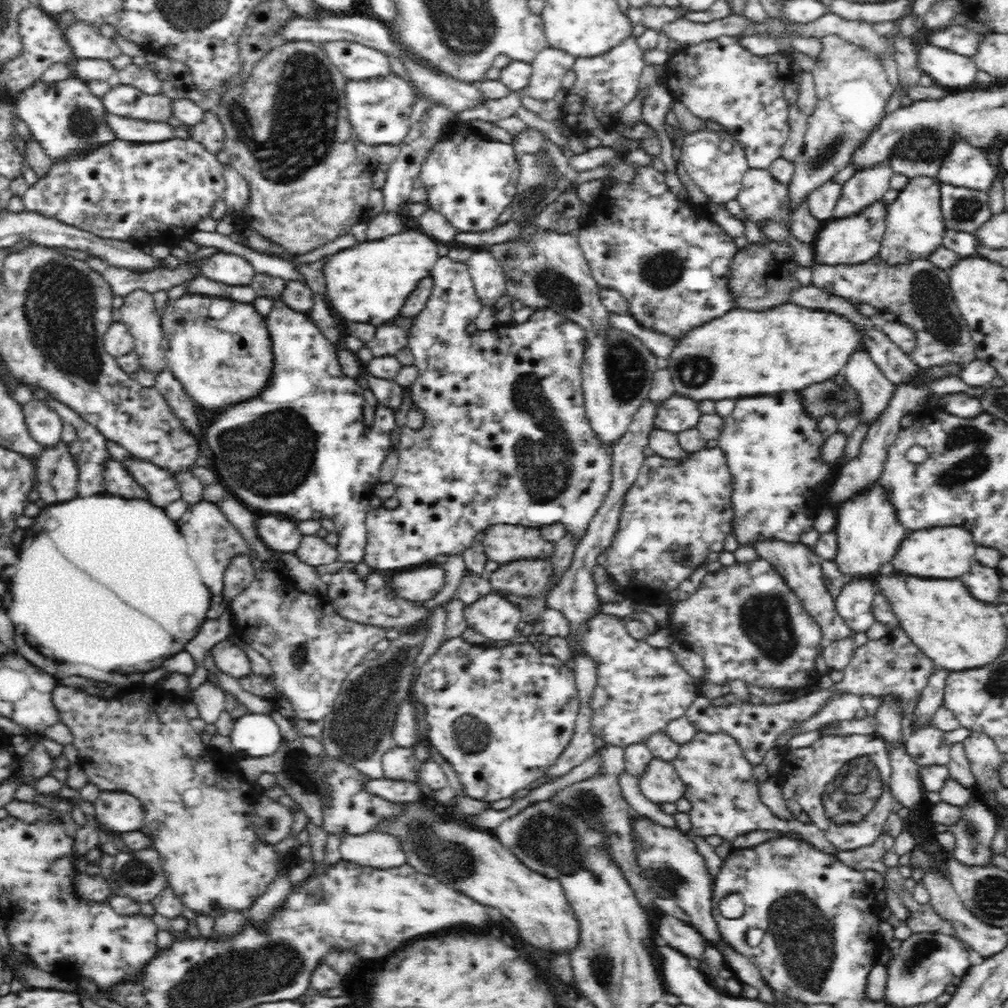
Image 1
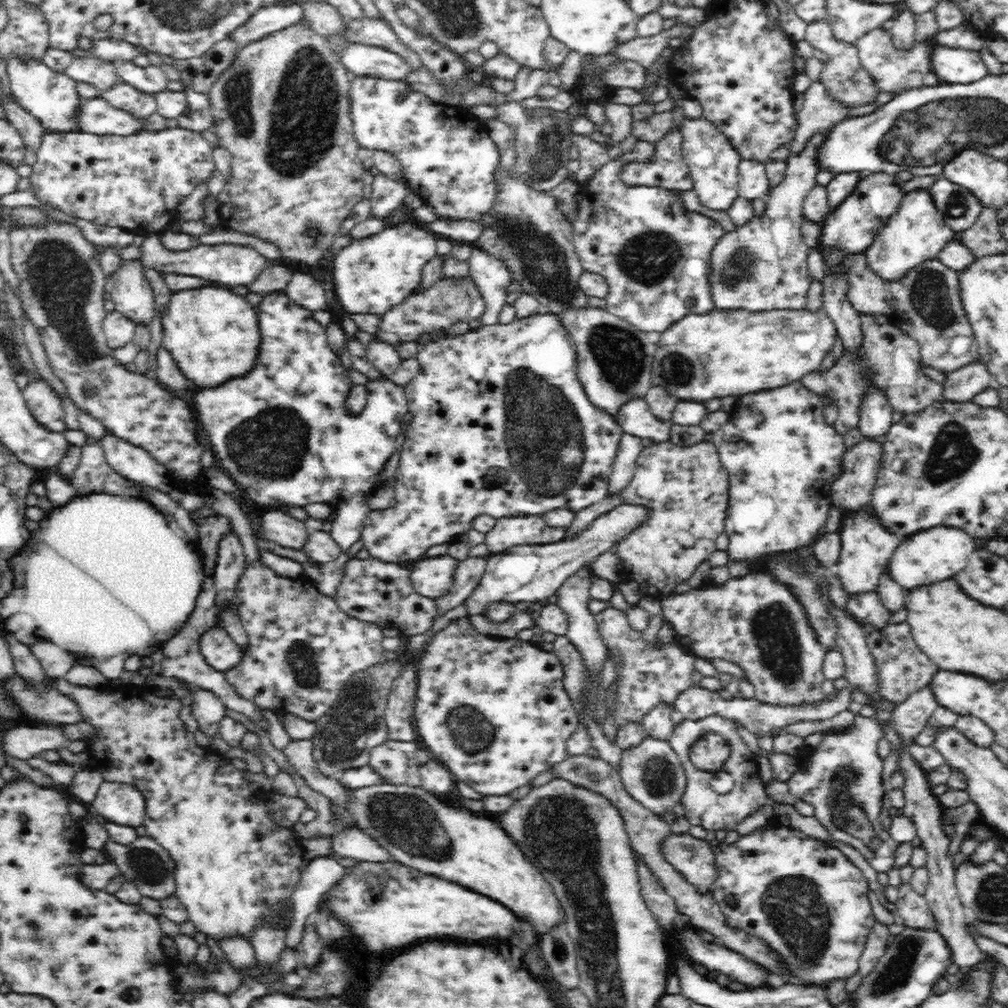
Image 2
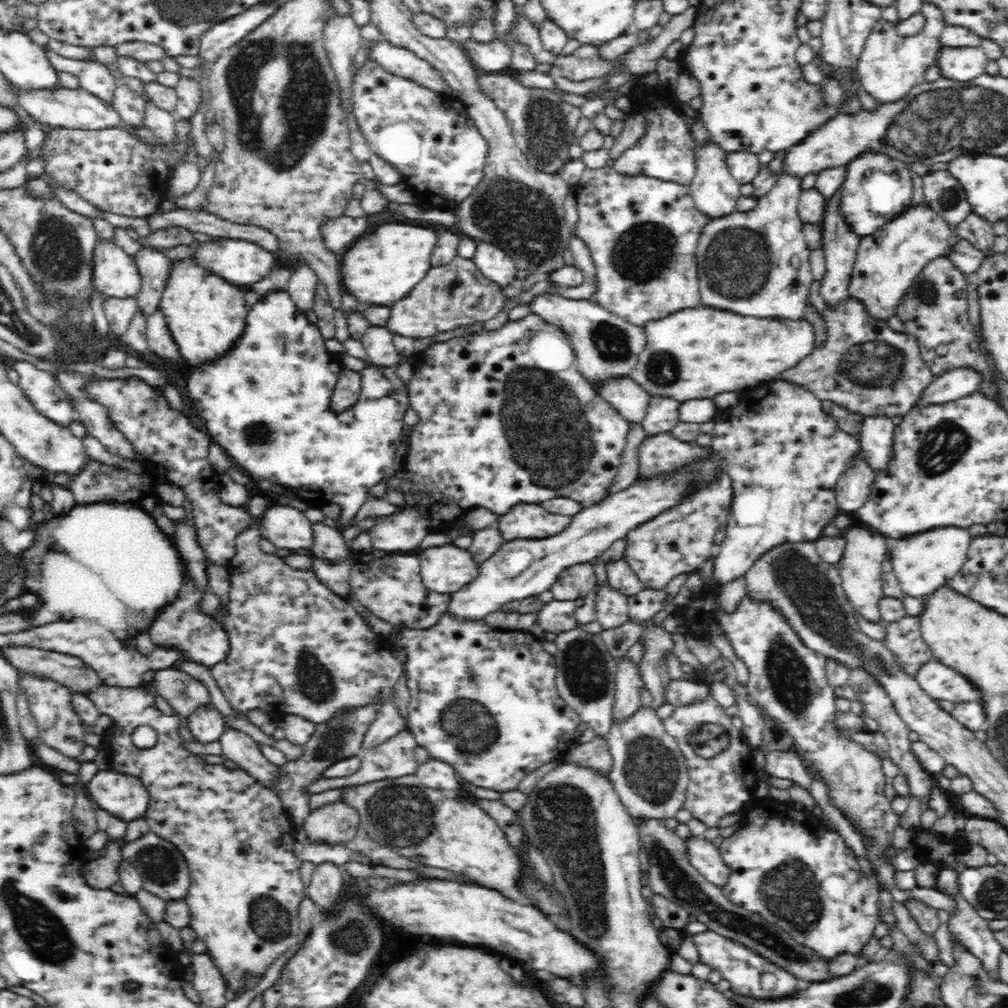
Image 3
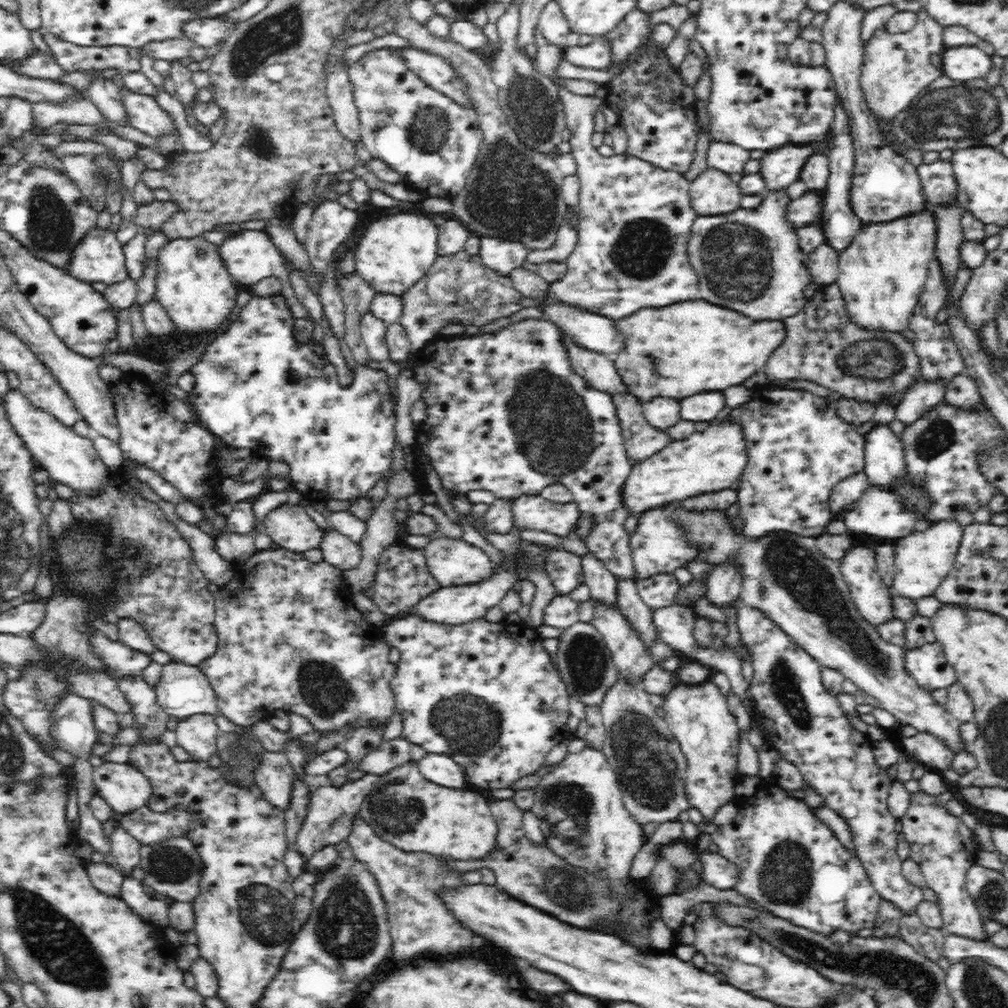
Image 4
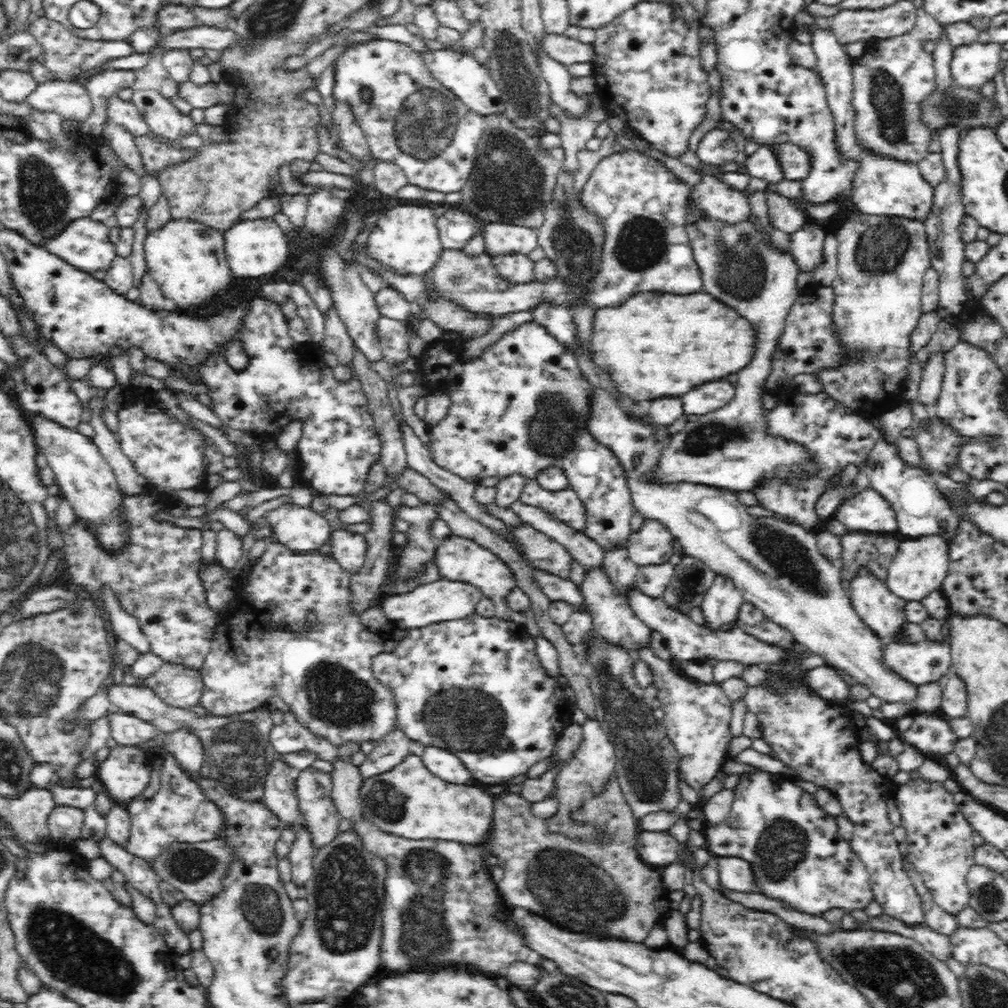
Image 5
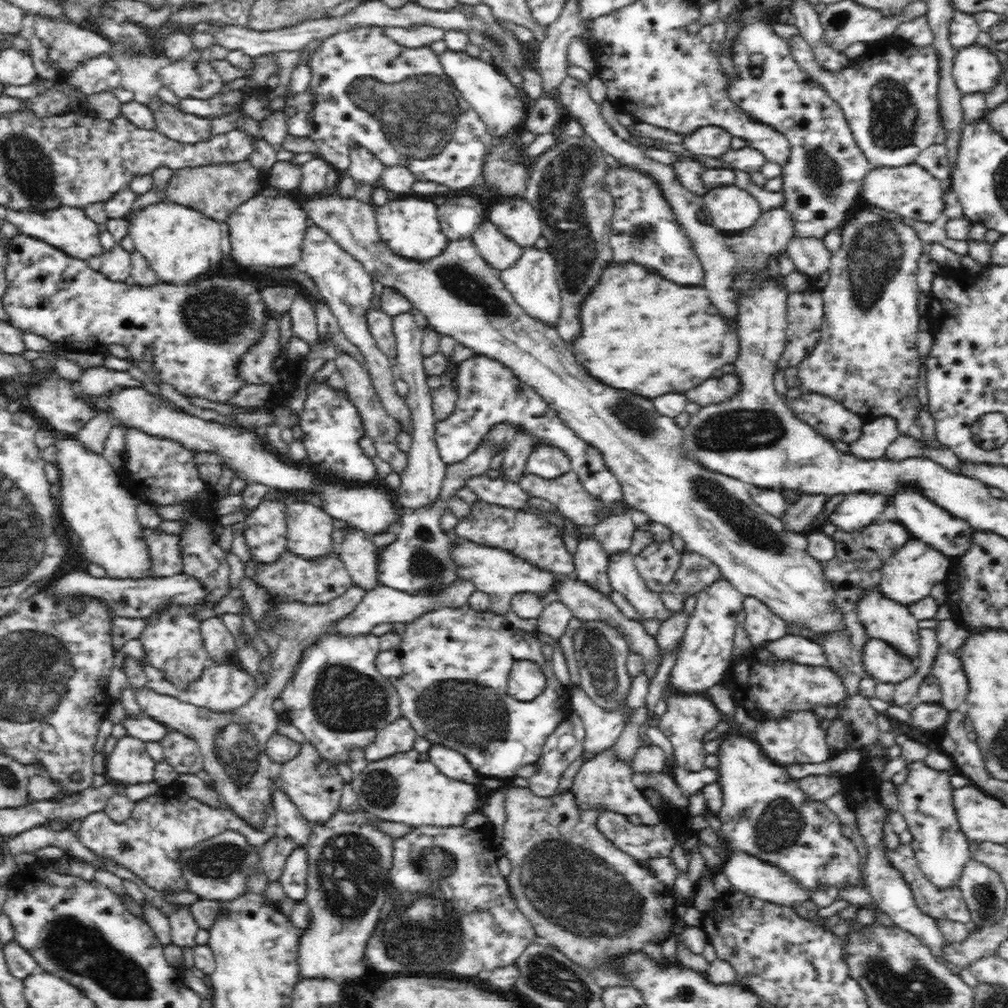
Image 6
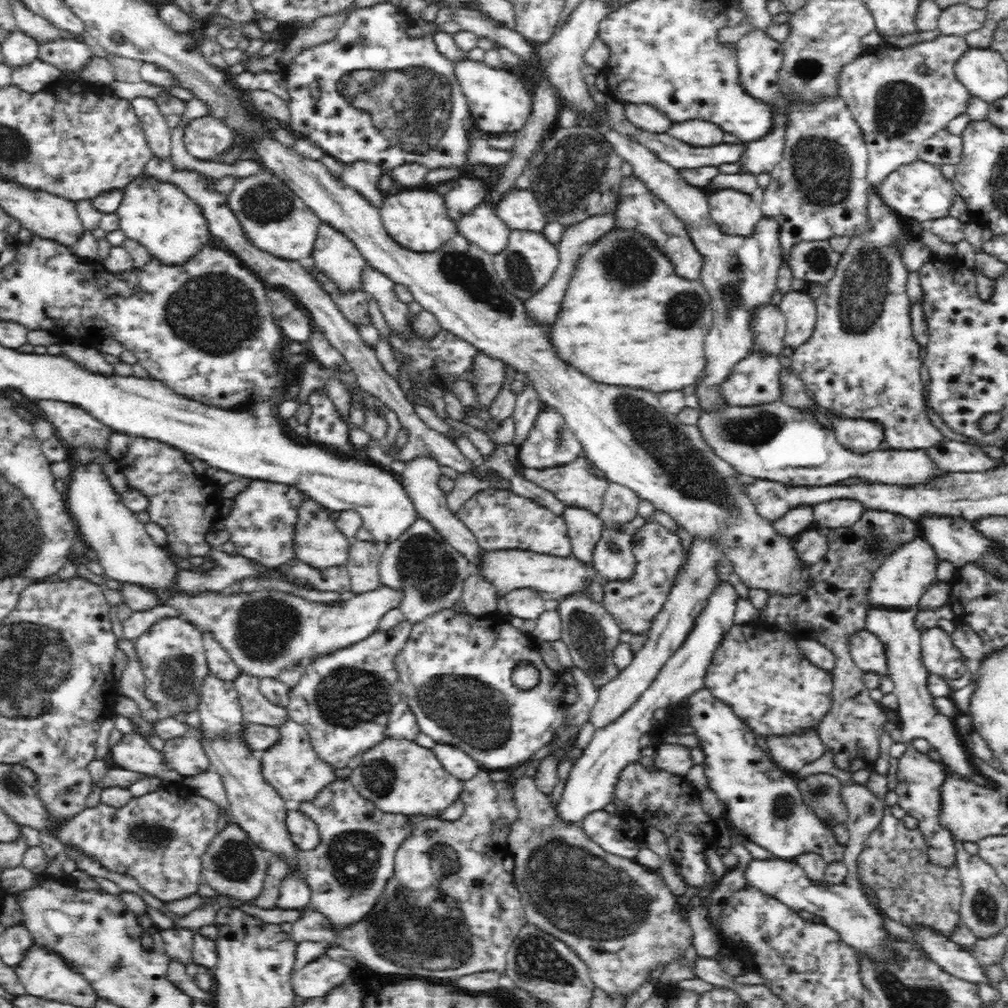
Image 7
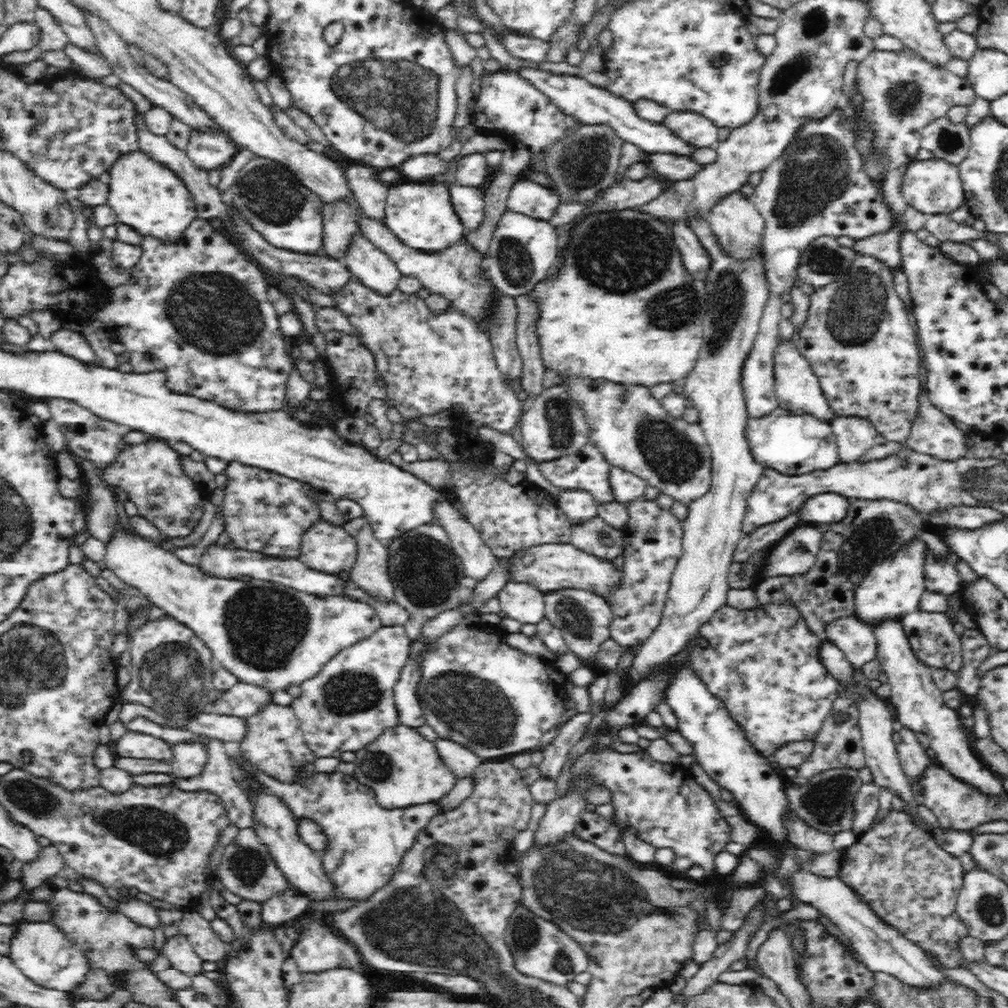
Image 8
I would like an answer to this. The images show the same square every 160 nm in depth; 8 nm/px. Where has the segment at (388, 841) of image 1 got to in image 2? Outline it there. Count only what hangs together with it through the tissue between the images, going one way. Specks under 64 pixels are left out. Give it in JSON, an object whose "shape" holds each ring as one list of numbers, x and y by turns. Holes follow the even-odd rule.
{"shape":[[358,828,344,830,332,838,332,848,326,858,352,858,359,862,382,862,390,860,390,854,370,836]]}

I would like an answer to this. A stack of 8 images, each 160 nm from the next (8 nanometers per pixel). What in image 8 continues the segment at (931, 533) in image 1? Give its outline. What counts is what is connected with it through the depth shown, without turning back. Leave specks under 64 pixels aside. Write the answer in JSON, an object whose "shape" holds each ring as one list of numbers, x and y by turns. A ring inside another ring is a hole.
{"shape":[[912,539,903,545,894,556,871,565,866,576,854,589,855,616,870,627,877,627,886,620,900,620,906,613,918,608,922,593,925,591,923,552,926,543]]}

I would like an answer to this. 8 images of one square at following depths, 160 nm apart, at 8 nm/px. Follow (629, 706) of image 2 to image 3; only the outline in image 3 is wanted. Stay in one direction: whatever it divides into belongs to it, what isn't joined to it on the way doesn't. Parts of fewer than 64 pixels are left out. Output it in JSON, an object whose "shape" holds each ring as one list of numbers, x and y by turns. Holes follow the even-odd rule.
{"shape":[[608,584,597,585,596,621,604,630,624,625,628,620,627,596]]}

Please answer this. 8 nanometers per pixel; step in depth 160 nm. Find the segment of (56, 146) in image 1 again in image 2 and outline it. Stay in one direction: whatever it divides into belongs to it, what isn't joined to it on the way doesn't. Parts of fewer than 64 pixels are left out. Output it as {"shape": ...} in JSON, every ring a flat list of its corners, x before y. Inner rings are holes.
{"shape":[[10,55,5,64,14,98,30,114,40,119,45,131,80,131,75,128,73,116,82,100,78,97,73,78,50,68,43,59,28,55]]}

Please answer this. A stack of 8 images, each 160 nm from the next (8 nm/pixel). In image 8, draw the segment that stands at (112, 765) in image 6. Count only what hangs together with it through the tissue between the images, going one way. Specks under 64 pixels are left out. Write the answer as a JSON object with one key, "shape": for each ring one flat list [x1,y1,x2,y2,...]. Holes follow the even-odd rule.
{"shape":[[128,730,116,741,117,756,136,758,170,760,173,756,172,746,162,738]]}

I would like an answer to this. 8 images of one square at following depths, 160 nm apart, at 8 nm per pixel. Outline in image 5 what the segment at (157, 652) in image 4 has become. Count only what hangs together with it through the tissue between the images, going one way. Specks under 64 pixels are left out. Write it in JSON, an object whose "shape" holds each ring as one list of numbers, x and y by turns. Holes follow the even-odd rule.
{"shape":[[108,585,101,588,101,602,104,602,105,612,109,616,110,628,113,633,118,633,124,642,136,648,138,652,150,651,138,619,120,605,116,596,116,591]]}

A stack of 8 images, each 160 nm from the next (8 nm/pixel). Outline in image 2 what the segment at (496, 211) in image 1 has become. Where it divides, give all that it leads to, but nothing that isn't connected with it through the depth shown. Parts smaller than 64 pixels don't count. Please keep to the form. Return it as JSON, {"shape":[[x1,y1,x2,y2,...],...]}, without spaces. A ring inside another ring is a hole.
{"shape":[[353,76,351,77,351,86,349,90,350,106,349,115,353,122,353,131,355,140,359,146,368,148,373,151,384,151,394,155,401,164,403,176,405,177,405,185,408,186,411,192,418,195,422,202,434,208,434,212,438,216,450,217,453,219,470,219,477,222,477,218,485,213,492,204,495,193,495,178,494,171,498,160,498,151,494,141,487,135,485,122,476,118,474,114,470,113,470,108,459,108,454,105,442,105,432,101,425,93,419,92,418,89,413,89,406,81,388,80,385,77,371,77,371,76]]}

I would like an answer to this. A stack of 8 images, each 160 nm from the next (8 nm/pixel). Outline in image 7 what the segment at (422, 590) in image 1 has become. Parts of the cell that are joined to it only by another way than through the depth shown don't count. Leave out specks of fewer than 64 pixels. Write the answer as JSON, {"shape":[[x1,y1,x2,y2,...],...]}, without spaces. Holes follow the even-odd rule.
{"shape":[[513,549,512,551,482,552,482,566,478,573,496,586,498,598,508,591,521,588,534,589,544,600,558,600,574,592,586,592,595,582,597,571,586,561,570,553,568,556,556,556,541,552]]}

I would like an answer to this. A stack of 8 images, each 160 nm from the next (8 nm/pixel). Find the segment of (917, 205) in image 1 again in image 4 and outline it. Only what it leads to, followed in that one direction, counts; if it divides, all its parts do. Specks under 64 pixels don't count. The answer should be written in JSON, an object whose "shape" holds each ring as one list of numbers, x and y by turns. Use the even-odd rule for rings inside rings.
{"shape":[[931,211,914,213,908,217,881,223,867,222,856,231,850,244,839,253,839,269,836,284,842,294,843,310,847,319,860,330,890,332,903,335,910,327,929,272,929,264,934,260,935,222]]}

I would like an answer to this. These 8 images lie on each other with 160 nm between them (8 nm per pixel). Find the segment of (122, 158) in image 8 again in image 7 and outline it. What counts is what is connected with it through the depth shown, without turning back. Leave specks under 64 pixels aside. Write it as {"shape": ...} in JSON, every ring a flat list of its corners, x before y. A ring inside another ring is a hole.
{"shape":[[142,172,130,179,122,188,122,194,122,200,115,210,119,218,119,228,126,237,144,245,150,256,158,257,162,263,184,262,210,240,207,220,198,203,170,181,159,181]]}

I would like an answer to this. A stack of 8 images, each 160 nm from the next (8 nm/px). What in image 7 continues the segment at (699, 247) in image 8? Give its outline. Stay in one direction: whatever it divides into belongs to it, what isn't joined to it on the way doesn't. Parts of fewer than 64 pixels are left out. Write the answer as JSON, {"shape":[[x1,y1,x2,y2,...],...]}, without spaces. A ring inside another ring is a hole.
{"shape":[[633,174,624,177,620,184,619,203,616,207,616,218,613,226,618,228,632,227,646,233,650,239,654,240,658,248,670,257,678,276,688,280,700,278,703,266,702,254,698,252,696,245,690,238,686,225,663,200,652,194,646,185]]}

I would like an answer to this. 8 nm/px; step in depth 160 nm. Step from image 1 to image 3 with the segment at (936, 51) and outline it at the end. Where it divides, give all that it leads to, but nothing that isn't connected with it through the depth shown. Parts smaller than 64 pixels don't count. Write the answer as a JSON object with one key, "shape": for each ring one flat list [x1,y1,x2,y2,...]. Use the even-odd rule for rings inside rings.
{"shape":[[943,47,937,56,936,65,941,70,941,76,950,80,968,82,986,72,989,58,982,47]]}

